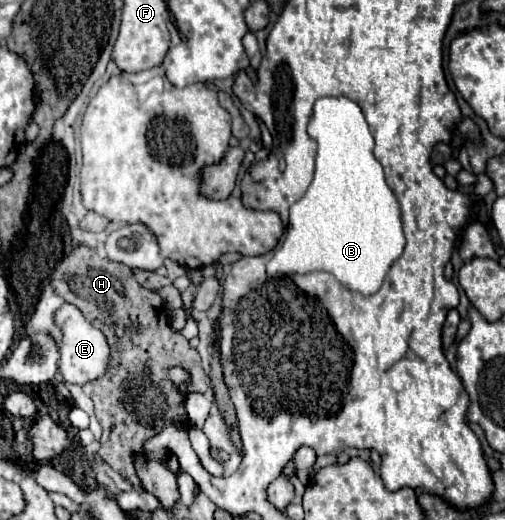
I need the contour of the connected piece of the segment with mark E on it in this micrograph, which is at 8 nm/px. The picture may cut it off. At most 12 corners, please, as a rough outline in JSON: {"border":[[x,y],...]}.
{"border":[[75,305],[53,317],[63,333],[67,383],[105,373],[109,345]]}

